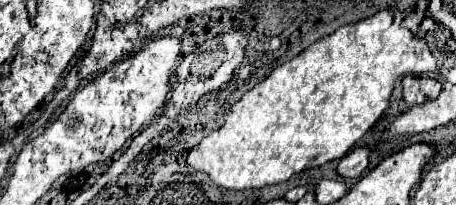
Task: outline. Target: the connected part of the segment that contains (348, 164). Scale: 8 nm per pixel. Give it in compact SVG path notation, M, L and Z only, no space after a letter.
M358 147L358 149L352 149L348 155L344 155L340 159L338 175L342 175L342 177L360 177L366 167L368 167L368 149Z

